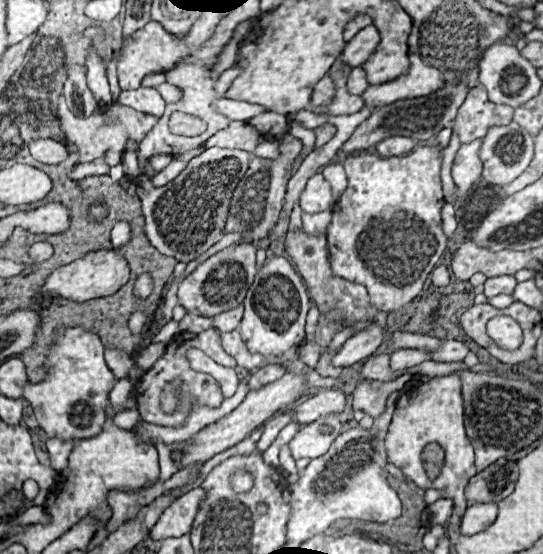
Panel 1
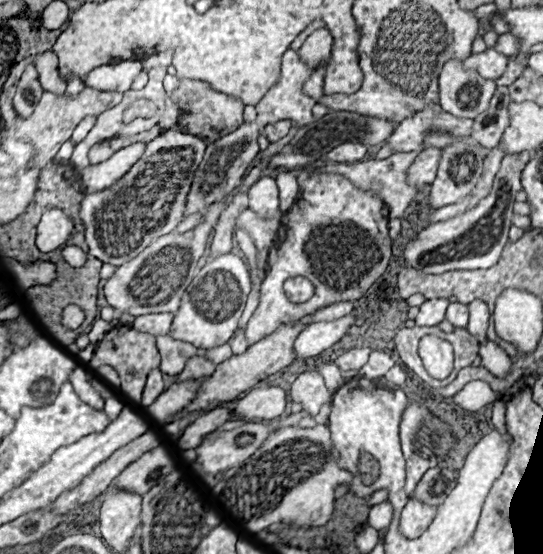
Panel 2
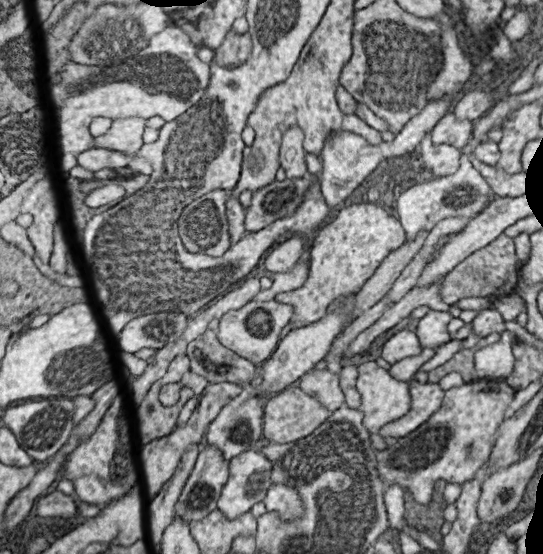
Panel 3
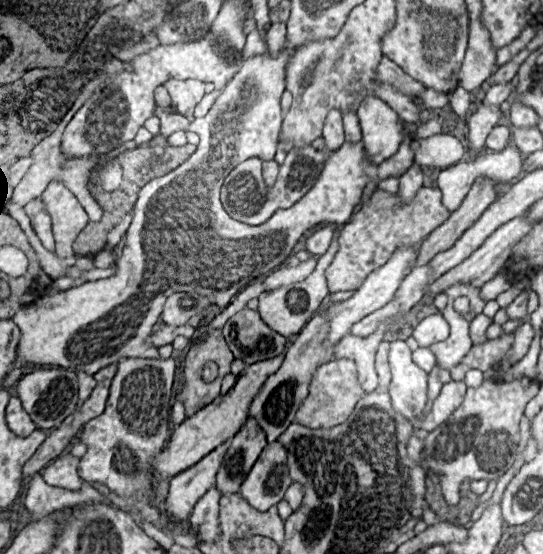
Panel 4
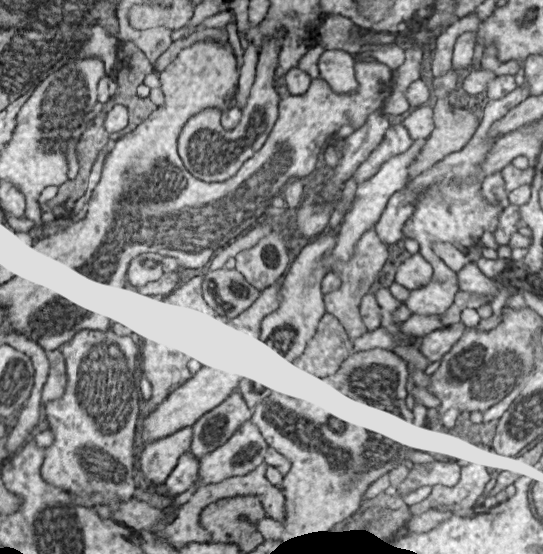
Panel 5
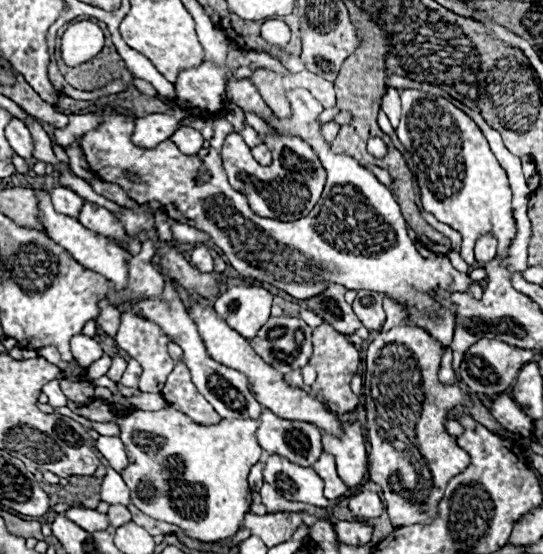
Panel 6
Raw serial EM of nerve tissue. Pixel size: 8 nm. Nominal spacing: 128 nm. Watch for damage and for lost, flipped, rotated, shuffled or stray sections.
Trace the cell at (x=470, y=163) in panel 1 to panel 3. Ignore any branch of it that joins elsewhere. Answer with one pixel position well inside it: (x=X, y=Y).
(x=445, y=160)

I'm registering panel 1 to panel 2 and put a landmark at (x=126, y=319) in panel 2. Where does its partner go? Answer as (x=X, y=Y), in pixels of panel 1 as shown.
(x=198, y=324)

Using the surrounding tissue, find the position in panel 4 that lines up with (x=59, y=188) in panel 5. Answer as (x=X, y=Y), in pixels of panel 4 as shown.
(x=90, y=235)

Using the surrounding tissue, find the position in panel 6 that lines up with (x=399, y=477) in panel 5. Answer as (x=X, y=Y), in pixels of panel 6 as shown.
(x=143, y=523)

